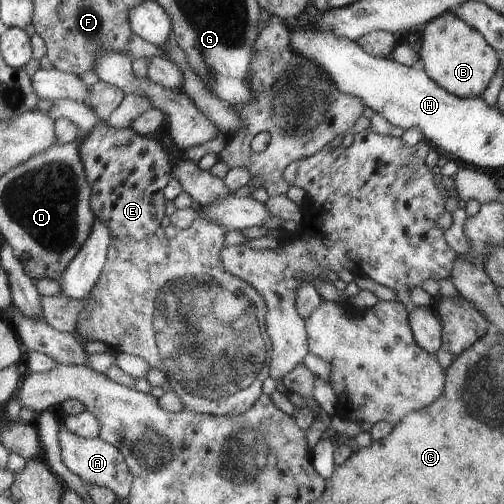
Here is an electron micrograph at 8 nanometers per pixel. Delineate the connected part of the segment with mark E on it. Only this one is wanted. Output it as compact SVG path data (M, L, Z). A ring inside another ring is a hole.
M103 124L90 130L90 134L79 145L80 158L83 158L84 170L87 174L88 184L91 186L91 208L95 216L102 218L110 232L118 238L134 238L142 240L154 235L164 218L166 196L164 186L170 181L170 158L160 142L152 140L150 136L138 134L131 126L118 129Z

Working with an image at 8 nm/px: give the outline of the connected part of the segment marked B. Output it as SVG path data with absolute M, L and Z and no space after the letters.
M445 11L427 22L422 32L422 46L419 50L420 66L444 90L462 98L479 97L500 69L498 54L491 43L484 40L480 31L474 30L452 11Z

